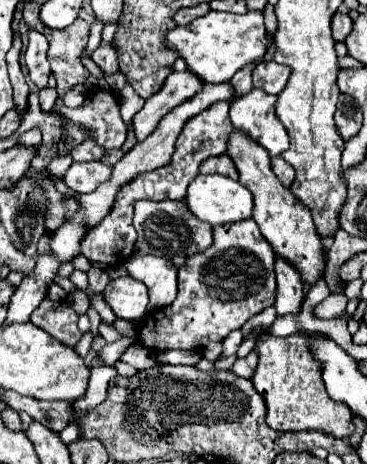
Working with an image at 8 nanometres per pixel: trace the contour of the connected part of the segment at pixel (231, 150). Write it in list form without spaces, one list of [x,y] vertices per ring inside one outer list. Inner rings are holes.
[[[233,131],[229,137],[227,145],[227,155],[235,161],[237,171],[239,171],[239,183],[245,185],[253,193],[255,209],[253,209],[253,219],[259,225],[263,237],[271,243],[273,251],[289,261],[297,271],[301,271],[303,283],[313,287],[319,279],[325,275],[327,267],[327,251],[321,243],[321,237],[317,237],[317,229],[313,229],[313,219],[309,217],[309,209],[301,205],[289,189],[285,189],[273,169],[271,169],[271,157],[261,149],[261,145],[249,141],[243,133]]]

